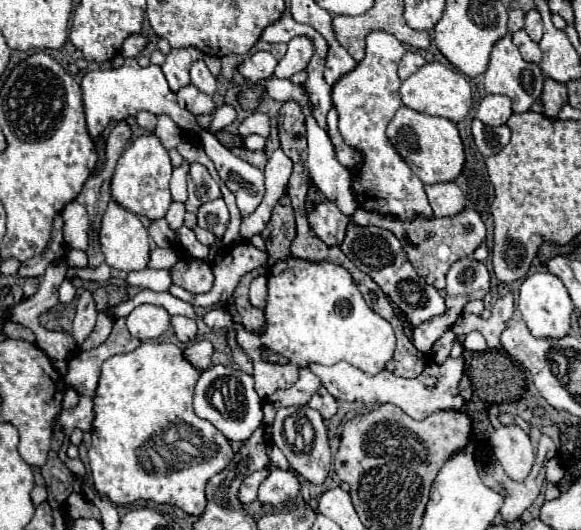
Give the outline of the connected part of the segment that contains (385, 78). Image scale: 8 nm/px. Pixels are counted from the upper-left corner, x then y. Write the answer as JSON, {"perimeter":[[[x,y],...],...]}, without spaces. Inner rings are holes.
{"perimeter":[[[369,33],[365,59],[333,85],[333,105],[339,113],[339,133],[343,135],[345,143],[363,153],[363,165],[355,173],[353,181],[359,205],[365,209],[375,209],[379,213],[391,213],[407,221],[417,215],[433,217],[433,211],[427,203],[423,183],[409,169],[403,157],[399,157],[399,153],[393,149],[385,135],[387,123],[403,105],[399,95],[401,79],[397,77],[397,65],[403,55],[403,45],[391,33]]]}

